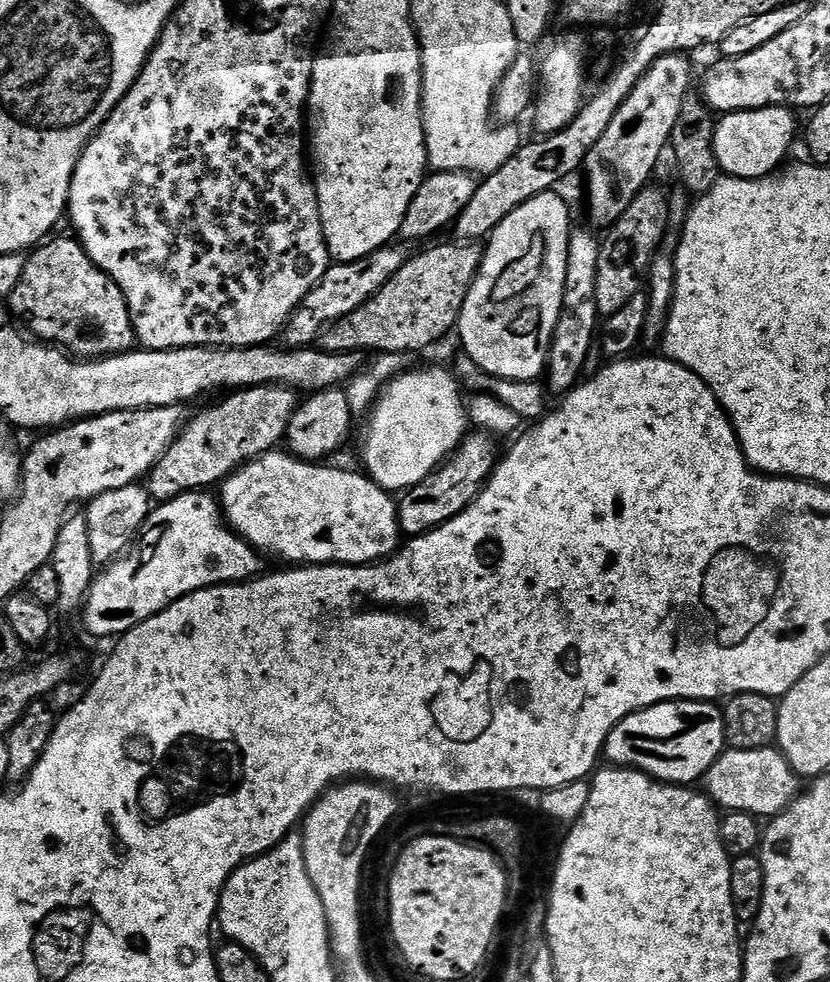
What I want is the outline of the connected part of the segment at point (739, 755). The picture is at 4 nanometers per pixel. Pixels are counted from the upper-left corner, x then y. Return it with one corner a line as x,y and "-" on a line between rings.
773,746
762,750
738,750
721,752
702,778
706,795
717,809
724,812
749,812
757,818
771,818
784,811
797,796
801,795
801,777
788,765
788,760

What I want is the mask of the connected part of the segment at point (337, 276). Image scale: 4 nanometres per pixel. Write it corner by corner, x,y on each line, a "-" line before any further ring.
385,246
366,254
366,258
358,258
345,264
336,262
328,267
320,285
306,294
295,314
284,325
282,340
288,343
285,345
289,349
315,345
325,328
338,322
338,318
346,318
350,310
358,310
362,302
374,298
374,294
378,294
378,290
382,290
382,286
386,286
386,282
390,282
390,278
394,278
394,274
398,274
398,270
402,270
402,266
408,261
409,249
396,247

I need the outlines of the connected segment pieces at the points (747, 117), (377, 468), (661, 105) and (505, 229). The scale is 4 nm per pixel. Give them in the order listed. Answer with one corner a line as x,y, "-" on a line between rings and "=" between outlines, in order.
785,107
721,115
716,120
714,130
714,154
718,158
721,173
747,180
760,180
763,176
773,175
785,163
783,160
796,140
796,116
793,109
=
420,368
417,372
412,371
399,373
384,385
367,417
369,420
364,428
364,449
360,452
364,459
362,468
368,479
393,494
403,494
421,484
460,447
470,432
466,400
460,397
462,387
456,376
448,368
=
684,54
655,60
626,102
622,102
610,126
606,126
606,134
586,154
582,176
588,179
588,216
597,229
611,228
641,190
649,187
648,179
655,174
660,155
665,155
674,134
674,122
678,122
678,114
682,114
682,106
690,95
692,64
688,60
691,59
=
553,190
538,194
538,198
530,198
530,202
522,202
522,206
518,206
514,210
514,214
506,214
506,218
502,218
500,225
493,230
491,236
487,237
486,247
483,249
484,257
480,263
476,281
470,286
470,290
466,294
466,302
462,306
458,333
460,332
460,340
464,343
462,344
463,352
465,352
482,371
488,372
490,375
496,376
499,379
539,381
541,377
545,375
548,367
548,351
552,345
554,330
558,326
558,318
562,310
562,294
566,286
568,243
574,231
572,216
568,213
568,204
558,193
559,191

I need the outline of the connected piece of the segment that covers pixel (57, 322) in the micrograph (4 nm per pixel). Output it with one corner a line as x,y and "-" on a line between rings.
71,235
58,236
41,243
25,259
22,278
18,278
18,286
14,286
10,297
11,315
15,319
17,316
21,320
19,323
37,341
62,348
76,358
103,358
133,351
136,331
130,322
130,314
122,290
91,260
79,240

